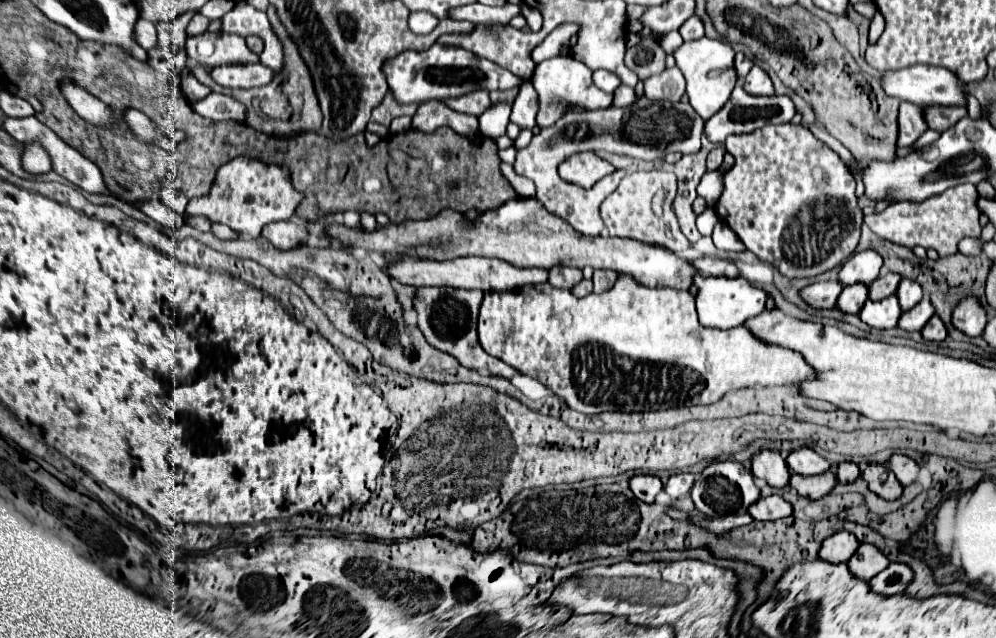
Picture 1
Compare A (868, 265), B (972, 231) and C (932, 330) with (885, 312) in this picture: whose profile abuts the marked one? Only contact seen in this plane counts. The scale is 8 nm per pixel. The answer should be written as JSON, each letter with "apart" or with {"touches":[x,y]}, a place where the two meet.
{"A":"apart","B":"apart","C":"apart"}

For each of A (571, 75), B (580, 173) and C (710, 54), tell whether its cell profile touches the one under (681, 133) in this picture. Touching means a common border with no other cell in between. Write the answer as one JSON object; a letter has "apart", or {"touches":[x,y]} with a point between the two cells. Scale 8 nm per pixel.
{"A":{"touches":[598,108]},"B":{"touches":[575,183]},"C":{"touches":[696,112]}}

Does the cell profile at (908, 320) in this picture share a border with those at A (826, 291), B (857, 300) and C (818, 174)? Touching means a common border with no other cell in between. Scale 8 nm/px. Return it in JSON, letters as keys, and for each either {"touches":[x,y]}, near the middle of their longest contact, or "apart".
{"A":"apart","B":"apart","C":"apart"}

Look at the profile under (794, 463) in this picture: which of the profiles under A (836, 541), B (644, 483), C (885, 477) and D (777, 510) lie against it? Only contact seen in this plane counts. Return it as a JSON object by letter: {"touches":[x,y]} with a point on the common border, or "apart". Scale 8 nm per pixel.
{"A":"apart","B":"apart","C":"apart","D":"apart"}

